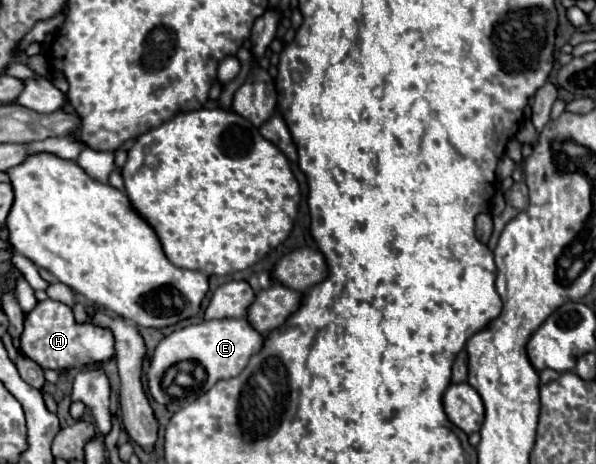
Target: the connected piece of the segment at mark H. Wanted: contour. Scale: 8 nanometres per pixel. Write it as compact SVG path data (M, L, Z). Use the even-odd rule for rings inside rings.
M50 298L38 302L34 310L24 316L20 344L24 354L42 370L70 370L100 364L114 356L112 334L108 330L95 326L91 321L88 321L88 324L76 324L74 314L66 304L60 304Z

